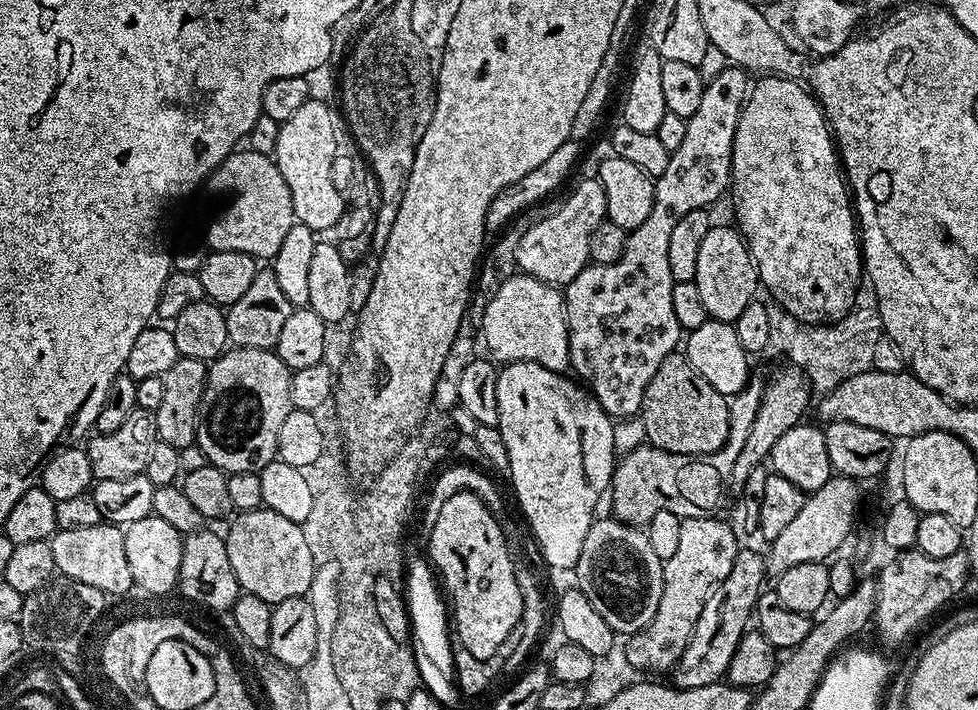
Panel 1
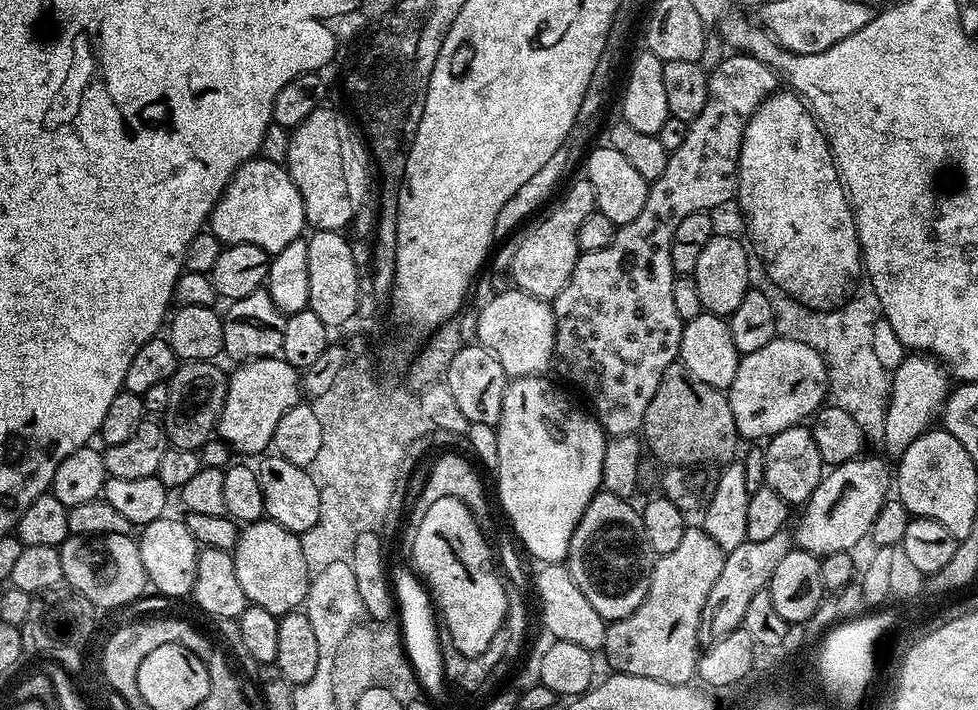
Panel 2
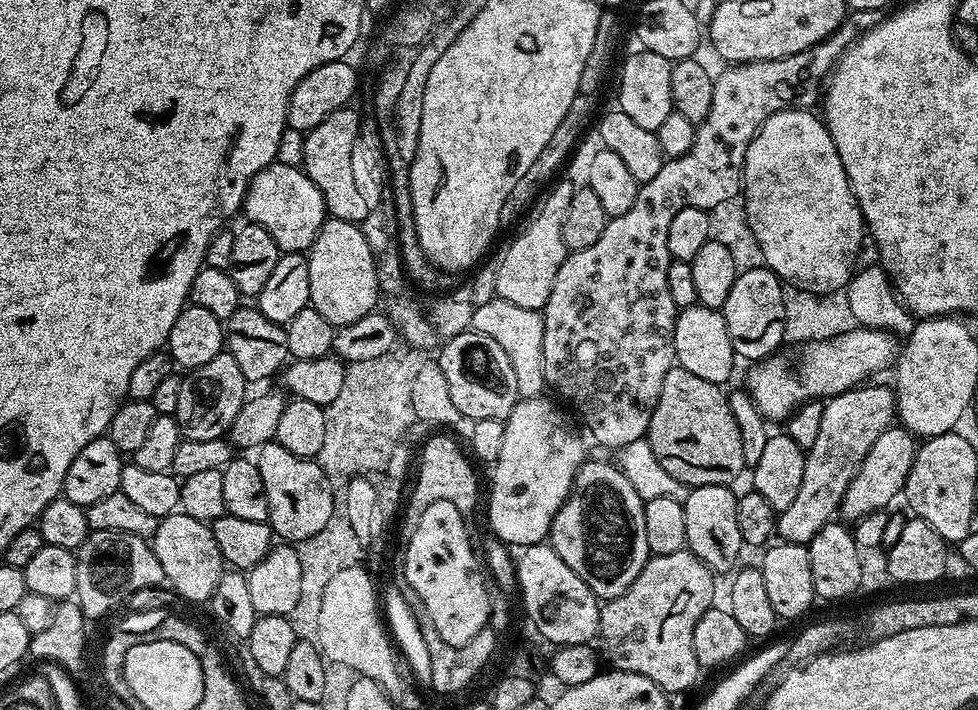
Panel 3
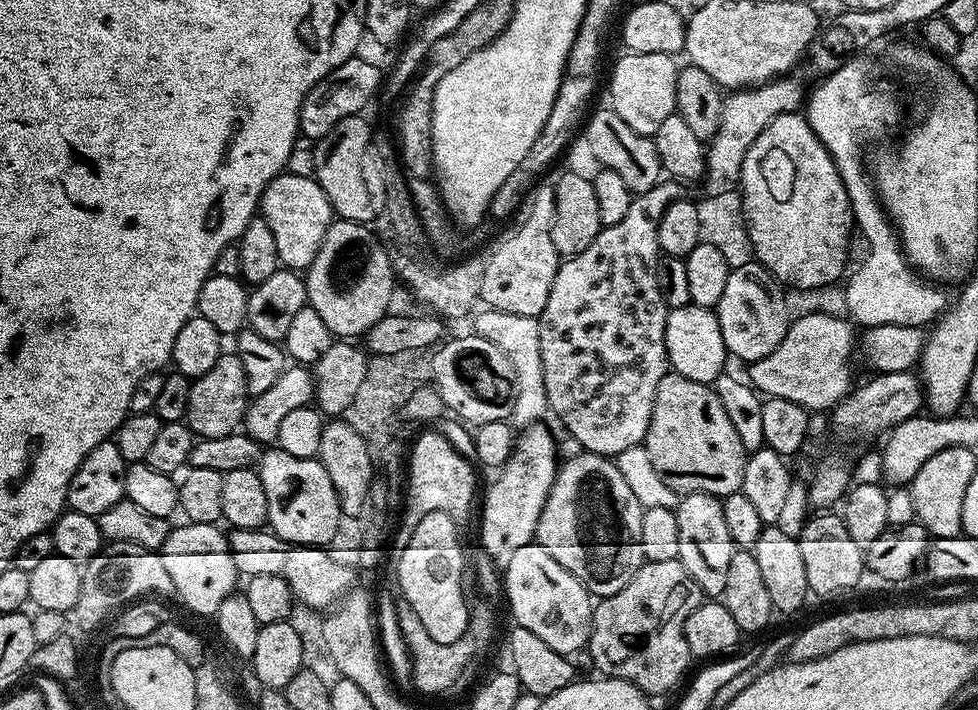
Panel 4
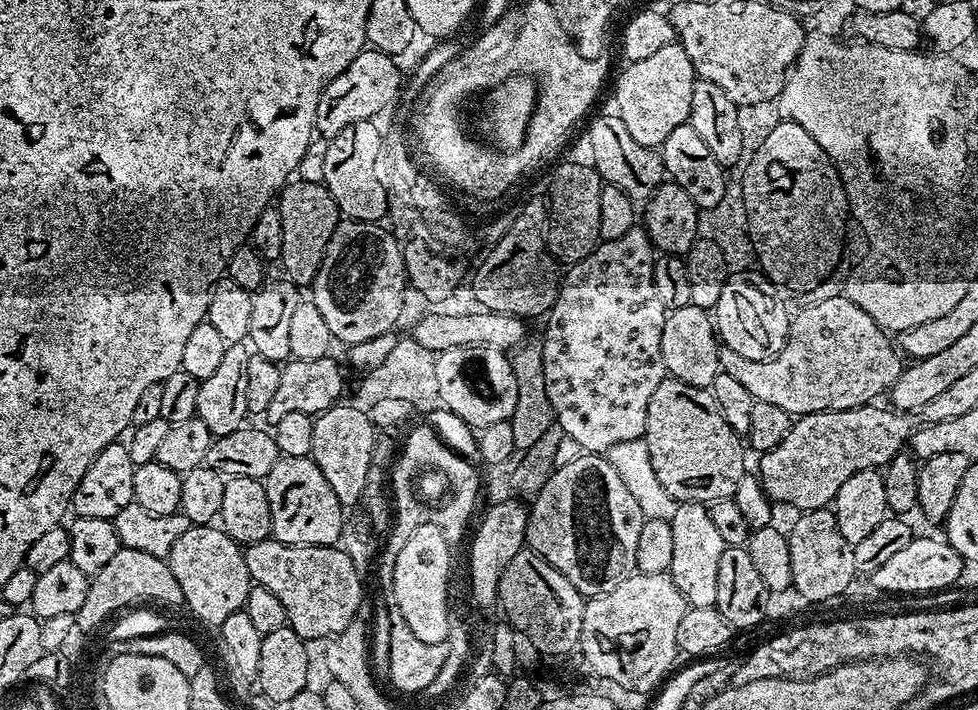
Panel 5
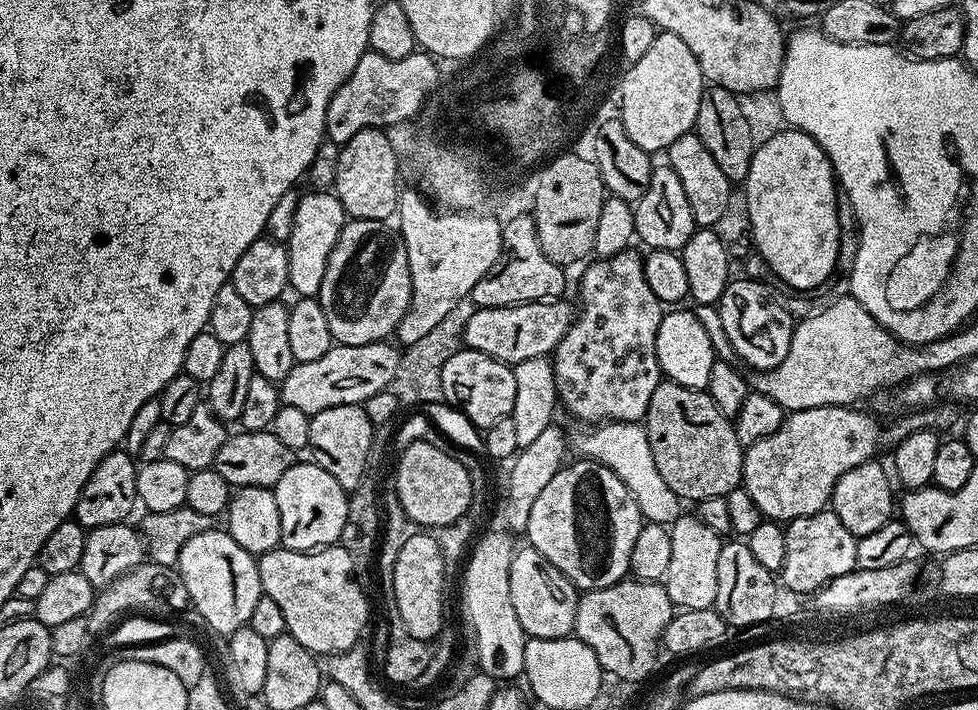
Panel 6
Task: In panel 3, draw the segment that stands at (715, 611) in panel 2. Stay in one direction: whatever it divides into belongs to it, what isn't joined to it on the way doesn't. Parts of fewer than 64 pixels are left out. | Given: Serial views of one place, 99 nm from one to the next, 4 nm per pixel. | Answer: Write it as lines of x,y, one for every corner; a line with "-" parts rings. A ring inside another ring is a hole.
877,382
851,388
831,397
824,404
822,426
814,446
807,449
802,470
802,486
786,510
776,518
776,536
786,544
808,545
837,515
850,482
858,474
866,454
878,442
887,428
896,420
896,394
891,387
883,388

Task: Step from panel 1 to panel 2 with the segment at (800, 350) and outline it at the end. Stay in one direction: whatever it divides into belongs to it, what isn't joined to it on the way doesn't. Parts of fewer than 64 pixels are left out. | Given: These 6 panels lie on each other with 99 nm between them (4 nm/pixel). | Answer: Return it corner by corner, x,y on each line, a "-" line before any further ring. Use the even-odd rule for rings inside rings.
752,250
747,256
748,285
760,292
774,306
777,335
805,342
824,356
828,366
828,402
831,407
846,411
864,432
865,439
883,443
886,432
885,410
891,391
890,370
882,366
874,351
874,326
881,313
881,303
871,285
861,285
842,307
819,311
786,294
769,276
765,263

